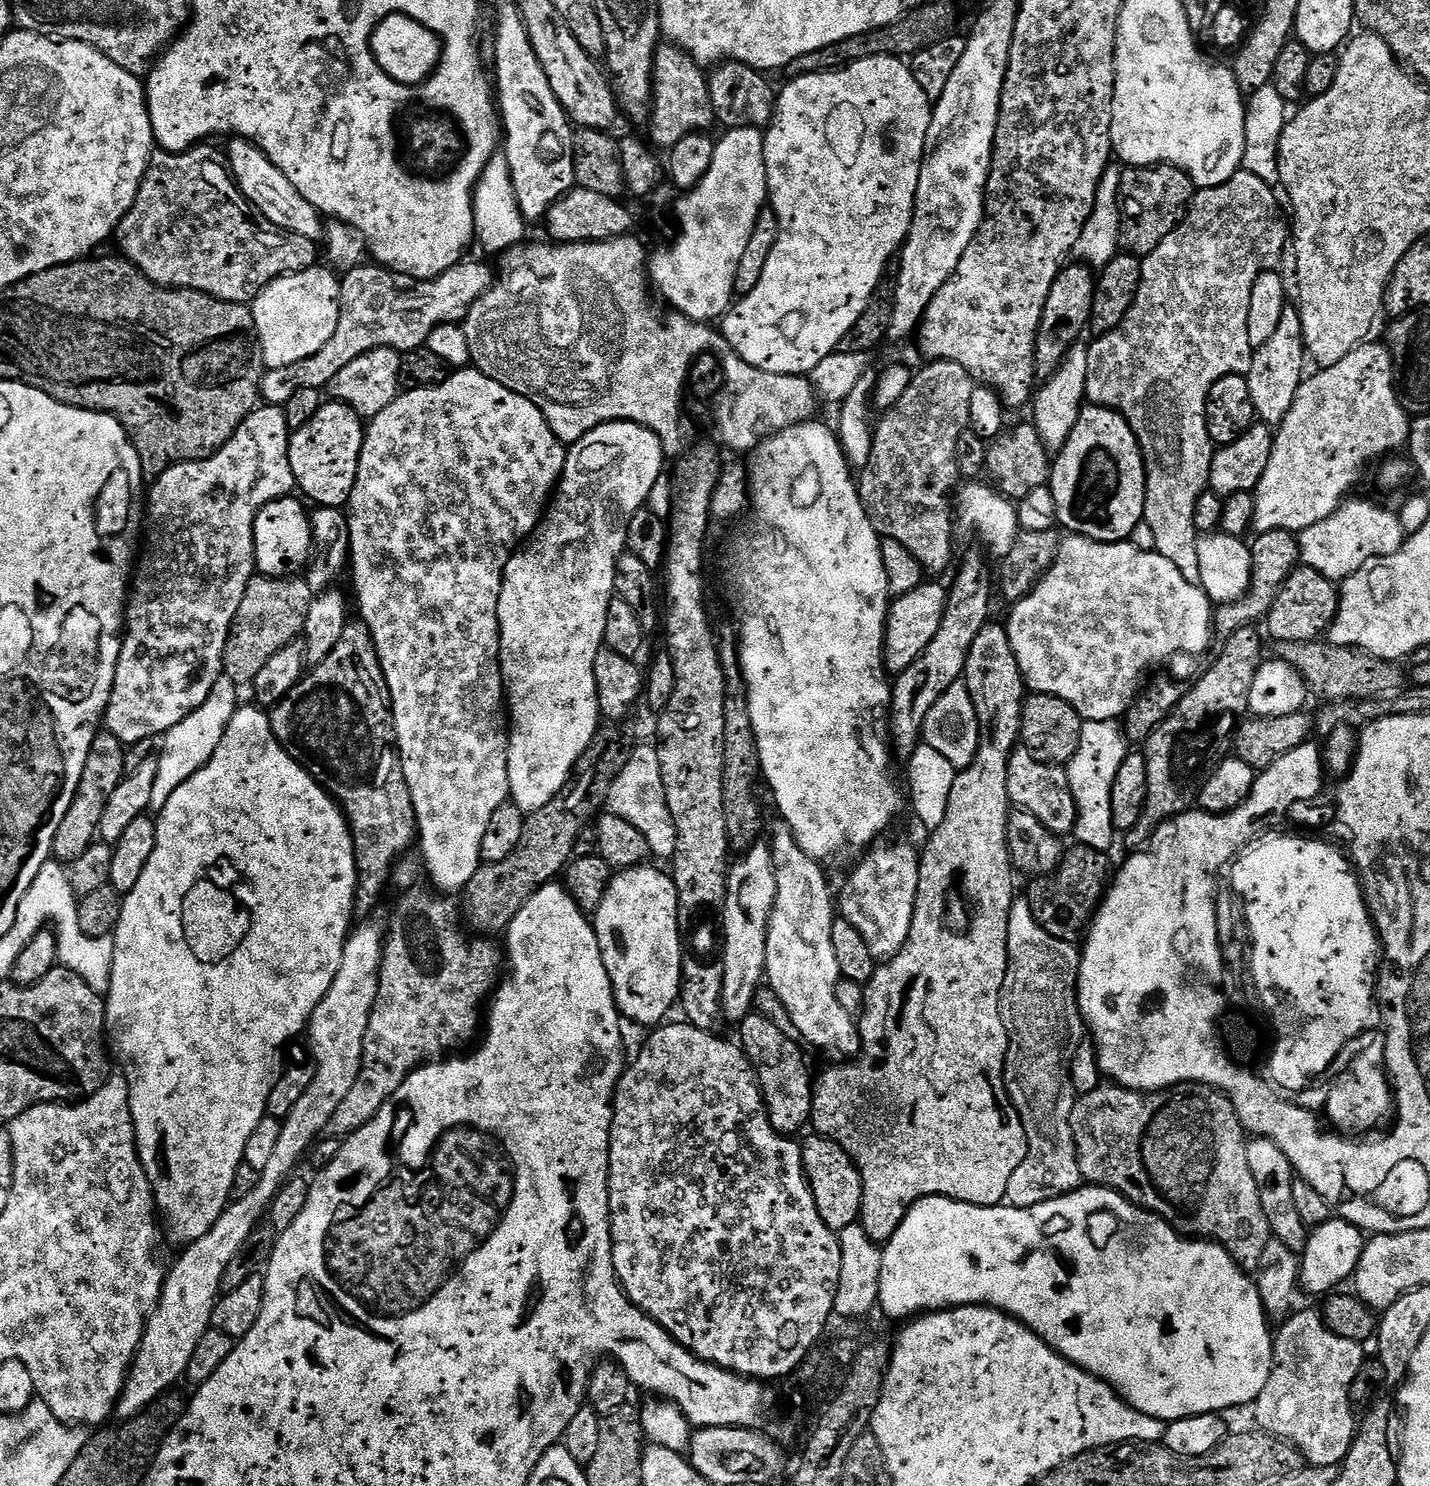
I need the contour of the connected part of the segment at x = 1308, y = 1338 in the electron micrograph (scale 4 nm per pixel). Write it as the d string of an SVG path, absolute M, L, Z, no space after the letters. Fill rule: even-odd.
M1312 1308L1293 1311L1287 1320L1279 1325L1272 1346L1272 1369L1262 1394L1254 1401L1256 1408L1255 1427L1283 1440L1288 1440L1303 1455L1305 1461L1314 1467L1340 1466L1344 1463L1352 1441L1357 1436L1358 1416L1350 1398L1350 1386L1358 1378L1358 1370L1366 1359L1364 1344L1350 1342L1350 1338L1338 1338L1334 1330L1326 1326L1323 1315Z

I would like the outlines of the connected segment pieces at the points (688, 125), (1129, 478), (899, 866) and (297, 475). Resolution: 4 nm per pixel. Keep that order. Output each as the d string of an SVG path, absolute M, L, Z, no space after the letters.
M664 42L656 49L652 71L652 138L657 149L670 150L682 138L706 131L717 123L714 106L710 102L707 75L691 54L674 43Z
M1085 406L1080 409L1080 417L1070 434L1070 438L1059 449L1052 466L1050 487L1054 506L1057 508L1057 521L1061 529L1069 533L1085 536L1103 544L1119 544L1127 541L1131 532L1144 519L1146 494L1146 474L1144 455L1136 441L1134 430L1118 412L1099 406Z
M884 843L871 845L859 857L860 865L849 874L844 889L838 892L839 915L862 936L872 957L880 962L896 956L910 934L920 873L918 848L912 844Z
M331 402L332 404L324 404L320 409L317 410L316 413L313 414L312 417L309 418L308 421L305 422L304 425L301 426L300 429L293 431L288 438L288 457L290 458L290 470L294 474L294 478L296 479L296 488L299 491L304 491L303 495L307 497L309 501L313 500L313 505L322 507L322 508L339 508L343 509L345 505L347 505L348 499L350 498L350 494L354 490L354 482L356 481L356 475L358 474L358 462L360 461L360 455L362 454L362 446L364 445L364 434L366 431L365 421L353 410L349 404L342 404L339 402Z

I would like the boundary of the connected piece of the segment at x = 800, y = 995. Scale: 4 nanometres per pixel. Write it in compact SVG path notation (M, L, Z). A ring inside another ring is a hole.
M776 822L772 828L772 861L774 862L774 878L776 879L776 901L772 907L772 917L768 920L768 941L766 942L766 984L778 994L782 1005L790 1014L790 1021L797 1036L816 1048L825 1048L828 1052L860 1051L860 1033L853 1013L842 1010L838 1003L836 984L842 979L837 955L834 954L831 938L834 921L834 892L828 889L828 880L824 877L821 861L810 858L802 846L794 838L787 824Z

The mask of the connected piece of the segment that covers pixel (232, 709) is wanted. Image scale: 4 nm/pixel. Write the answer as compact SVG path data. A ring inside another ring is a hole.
M222 674L218 682L214 682L214 690L210 690L206 702L202 702L198 710L182 718L178 726L164 733L162 737L164 749L161 747L158 752L160 761L158 778L154 778L153 809L164 808L170 794L174 794L174 790L178 790L182 782L189 780L198 770L202 770L202 766L206 766L206 762L210 762L214 750L218 750L218 742L222 742L222 734L226 734L226 726L230 726L230 718L234 718L236 713L238 707L236 692L238 685L229 676Z

